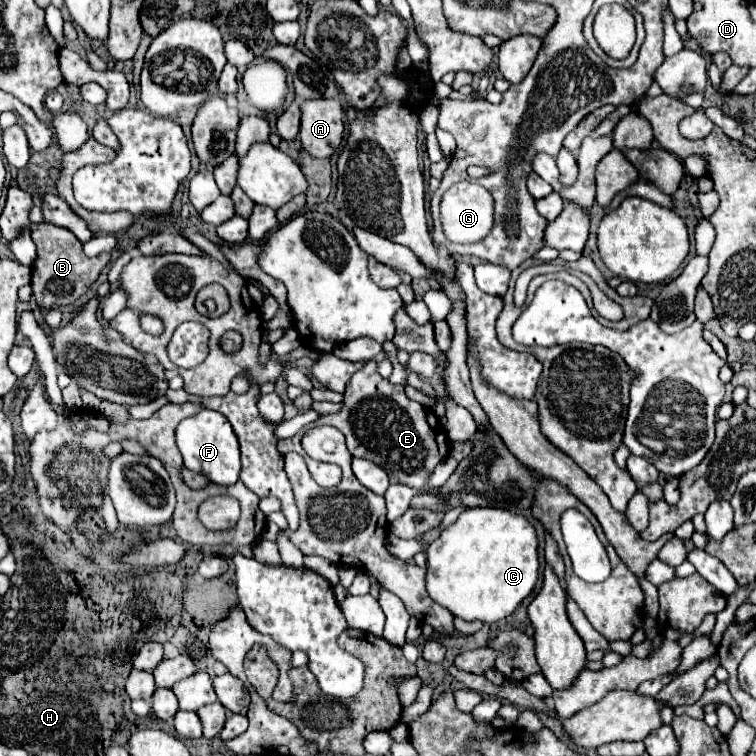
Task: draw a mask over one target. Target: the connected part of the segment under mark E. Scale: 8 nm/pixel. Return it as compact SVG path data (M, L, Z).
M374 360L358 370L346 384L342 410L338 414L326 414L310 426L318 424L328 424L342 430L352 456L366 458L382 466L392 482L412 488L424 486L434 466L448 456L448 438L438 436L438 420L434 420L434 414L422 404L406 398L404 386L396 386L380 378Z

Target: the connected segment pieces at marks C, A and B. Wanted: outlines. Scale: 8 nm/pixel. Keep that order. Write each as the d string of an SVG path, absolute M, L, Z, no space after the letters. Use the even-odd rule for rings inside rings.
M464 510L458 520L448 526L436 542L430 544L426 558L426 590L434 602L448 608L452 616L466 622L480 620L484 624L494 624L514 612L514 608L532 592L538 578L538 540L532 524L518 514L508 510Z
M304 100L300 104L300 142L314 158L328 158L342 142L344 110L338 100Z
M42 222L42 226L34 226L34 244L38 248L38 258L32 264L32 294L40 308L56 308L74 304L98 278L102 268L108 264L110 254L100 254L96 258L88 258L82 252L82 242L66 228L52 226Z

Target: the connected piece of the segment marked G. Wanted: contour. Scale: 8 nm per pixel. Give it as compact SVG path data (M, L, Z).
M468 180L454 184L442 196L440 212L442 212L442 228L444 228L446 238L452 242L460 242L460 244L482 240L490 232L490 226L494 224L494 210L492 210L490 192L486 188L482 188L480 184L468 182Z

